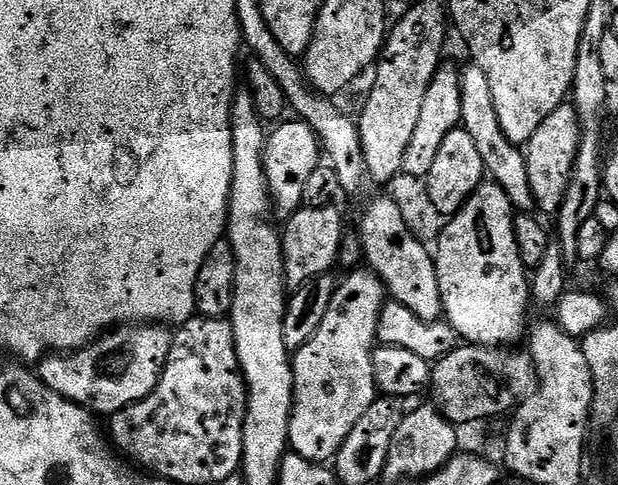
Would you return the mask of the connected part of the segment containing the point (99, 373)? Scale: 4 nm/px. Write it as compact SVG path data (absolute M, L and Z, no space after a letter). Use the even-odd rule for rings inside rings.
M156 322L116 326L85 348L39 361L38 375L43 384L71 404L87 408L97 417L111 418L155 390L172 354L172 338L173 333Z

